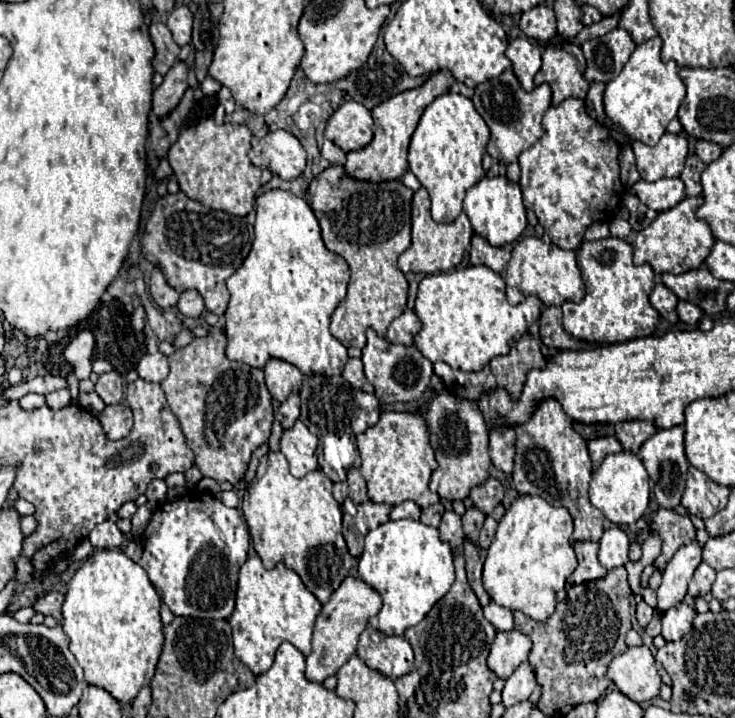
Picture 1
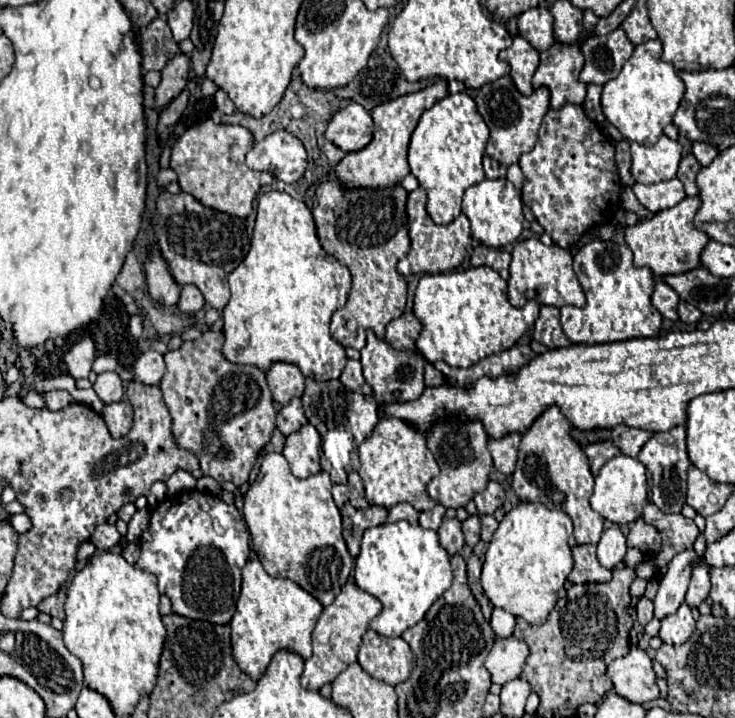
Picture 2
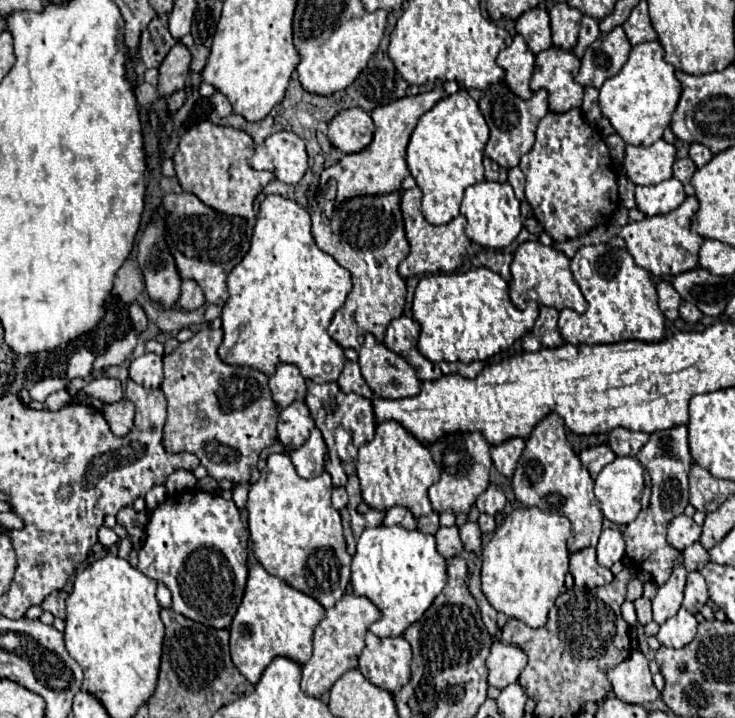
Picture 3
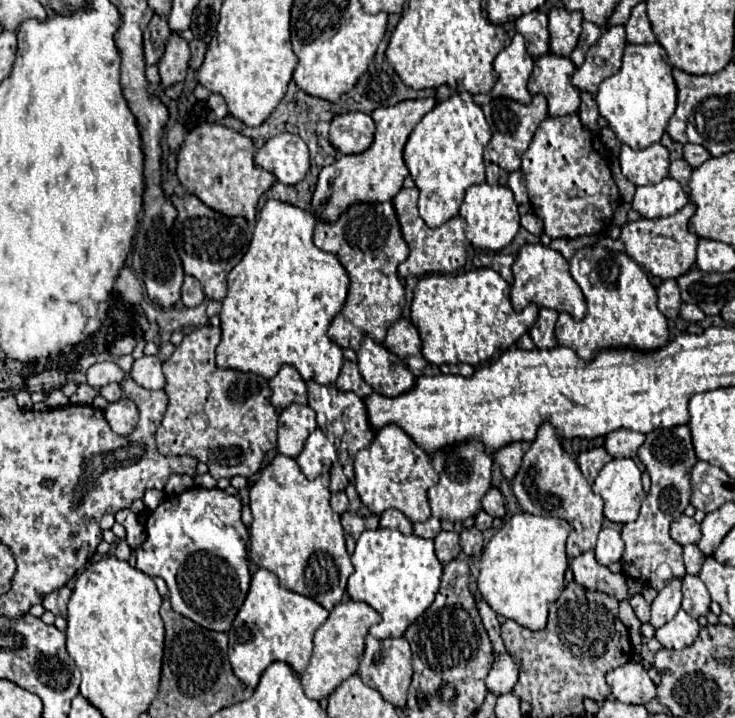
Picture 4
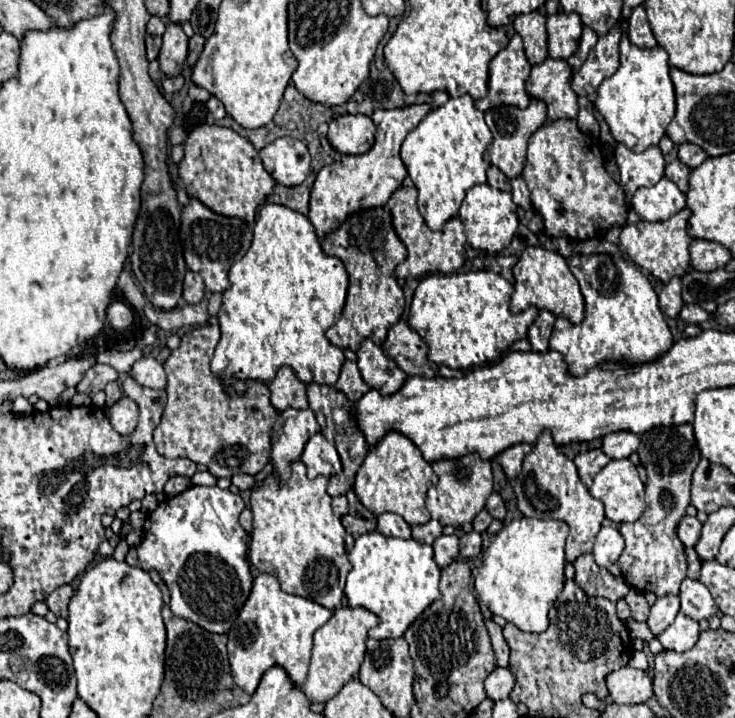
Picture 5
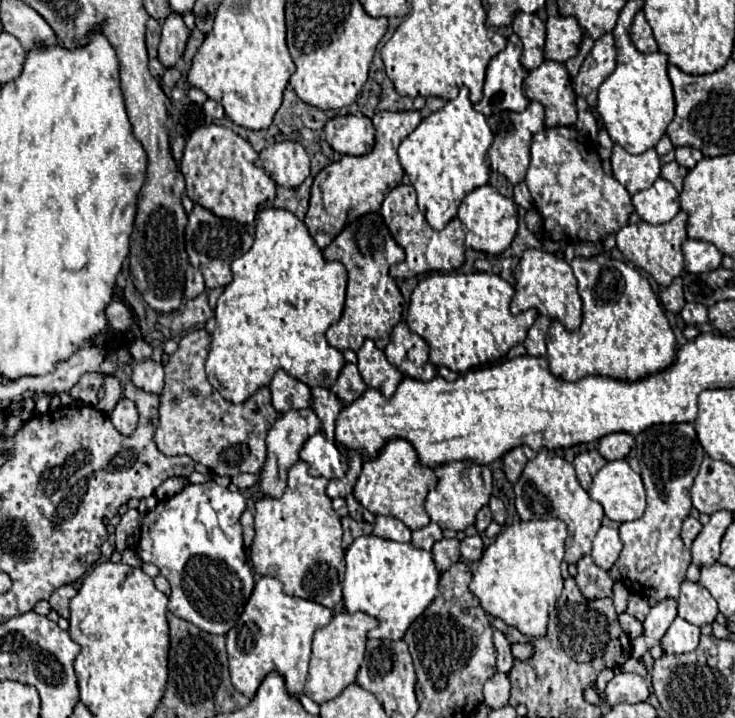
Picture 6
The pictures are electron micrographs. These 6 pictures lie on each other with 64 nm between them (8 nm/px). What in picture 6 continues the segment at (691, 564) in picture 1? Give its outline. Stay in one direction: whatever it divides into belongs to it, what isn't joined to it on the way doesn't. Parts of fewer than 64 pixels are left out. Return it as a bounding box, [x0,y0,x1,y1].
[632,598,676,658]

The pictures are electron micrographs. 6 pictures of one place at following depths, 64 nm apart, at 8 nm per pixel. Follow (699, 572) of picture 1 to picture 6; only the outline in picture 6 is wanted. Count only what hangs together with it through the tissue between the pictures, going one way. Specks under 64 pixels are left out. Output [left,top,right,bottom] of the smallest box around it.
[678,580,716,626]

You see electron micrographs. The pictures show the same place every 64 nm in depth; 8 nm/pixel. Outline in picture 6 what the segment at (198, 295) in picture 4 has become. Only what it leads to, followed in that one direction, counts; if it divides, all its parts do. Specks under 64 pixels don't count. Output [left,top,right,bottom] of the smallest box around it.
[184,266,206,300]

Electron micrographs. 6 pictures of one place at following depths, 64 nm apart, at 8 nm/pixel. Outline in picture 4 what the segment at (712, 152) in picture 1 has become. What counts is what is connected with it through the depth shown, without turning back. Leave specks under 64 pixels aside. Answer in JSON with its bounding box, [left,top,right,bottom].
[682,144,710,168]

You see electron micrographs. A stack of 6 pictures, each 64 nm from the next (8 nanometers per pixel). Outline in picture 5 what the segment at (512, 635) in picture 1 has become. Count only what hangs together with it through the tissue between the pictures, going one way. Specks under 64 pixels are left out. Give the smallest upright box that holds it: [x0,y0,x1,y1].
[486,668,514,702]

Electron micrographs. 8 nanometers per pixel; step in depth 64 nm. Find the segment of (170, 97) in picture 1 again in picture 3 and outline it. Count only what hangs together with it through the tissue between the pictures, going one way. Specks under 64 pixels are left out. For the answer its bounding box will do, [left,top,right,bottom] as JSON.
[158,42,190,96]

